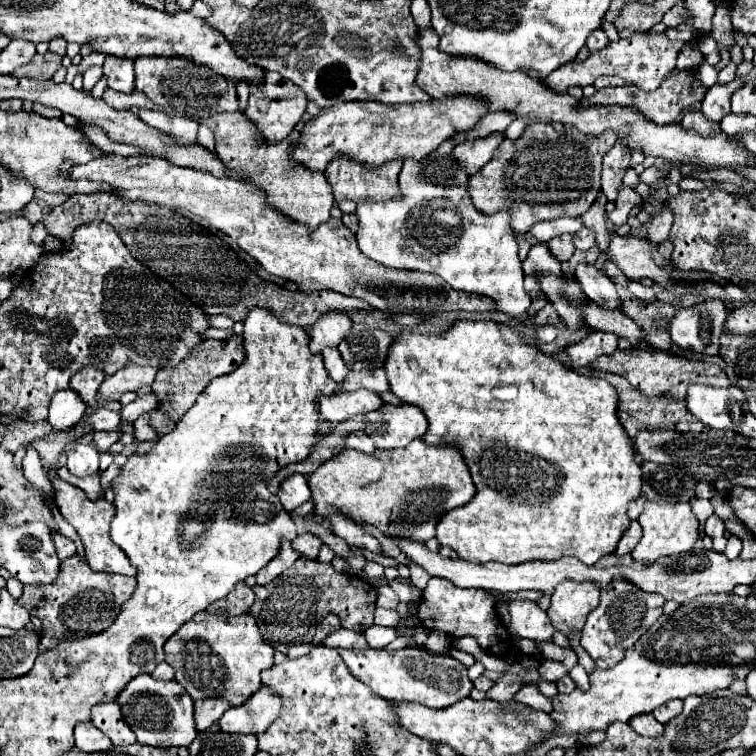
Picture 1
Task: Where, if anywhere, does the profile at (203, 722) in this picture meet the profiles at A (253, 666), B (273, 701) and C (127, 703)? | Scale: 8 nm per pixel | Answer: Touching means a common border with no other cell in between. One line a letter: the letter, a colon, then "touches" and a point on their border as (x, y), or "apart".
A: touches (214, 696)
B: touches (223, 713)
C: touches (192, 717)

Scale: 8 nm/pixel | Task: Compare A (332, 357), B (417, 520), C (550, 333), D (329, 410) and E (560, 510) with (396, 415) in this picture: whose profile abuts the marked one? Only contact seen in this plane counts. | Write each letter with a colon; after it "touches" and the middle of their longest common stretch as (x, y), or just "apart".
A: apart
B: touches (399, 447)
C: apart
D: touches (373, 410)
E: touches (423, 414)

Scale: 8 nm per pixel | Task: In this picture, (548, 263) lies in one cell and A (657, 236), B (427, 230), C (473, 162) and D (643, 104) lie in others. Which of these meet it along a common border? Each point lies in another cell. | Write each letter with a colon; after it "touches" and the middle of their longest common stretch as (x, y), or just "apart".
A: apart
B: touches (522, 268)
C: apart
D: apart

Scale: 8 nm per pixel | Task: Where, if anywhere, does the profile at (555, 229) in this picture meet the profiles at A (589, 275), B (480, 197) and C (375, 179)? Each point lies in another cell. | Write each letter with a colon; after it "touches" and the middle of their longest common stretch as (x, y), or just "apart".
A: apart
B: touches (554, 218)
C: apart

